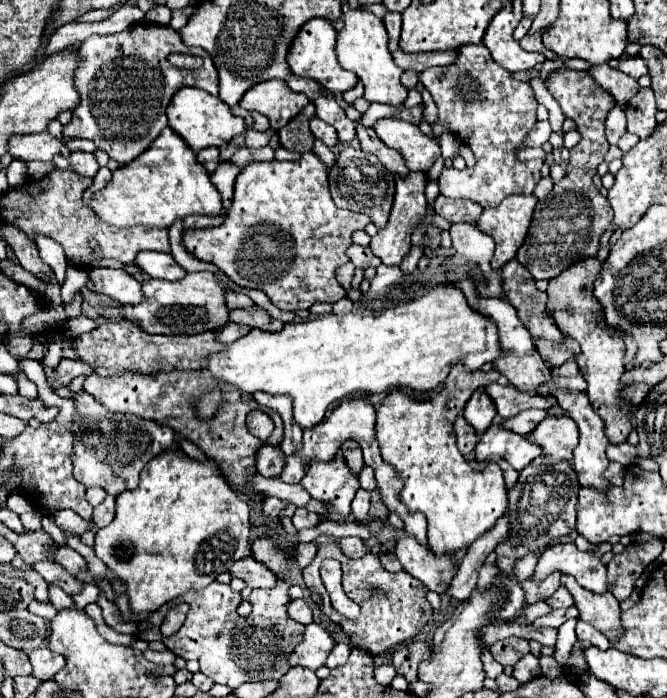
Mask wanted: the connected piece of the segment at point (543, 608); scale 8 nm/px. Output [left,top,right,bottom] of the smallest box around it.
[523,601,551,623]

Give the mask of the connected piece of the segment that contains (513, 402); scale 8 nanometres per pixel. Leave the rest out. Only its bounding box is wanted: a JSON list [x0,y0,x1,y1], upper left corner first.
[486,383,556,419]

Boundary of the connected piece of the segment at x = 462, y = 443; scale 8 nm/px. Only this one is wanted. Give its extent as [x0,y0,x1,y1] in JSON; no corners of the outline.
[454,417,478,455]

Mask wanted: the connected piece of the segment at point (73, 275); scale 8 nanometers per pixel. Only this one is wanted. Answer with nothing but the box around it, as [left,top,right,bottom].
[62,261,88,305]

